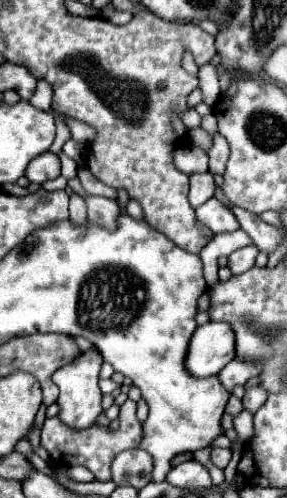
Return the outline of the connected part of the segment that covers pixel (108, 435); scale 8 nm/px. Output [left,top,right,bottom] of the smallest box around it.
[41,400,143,482]

